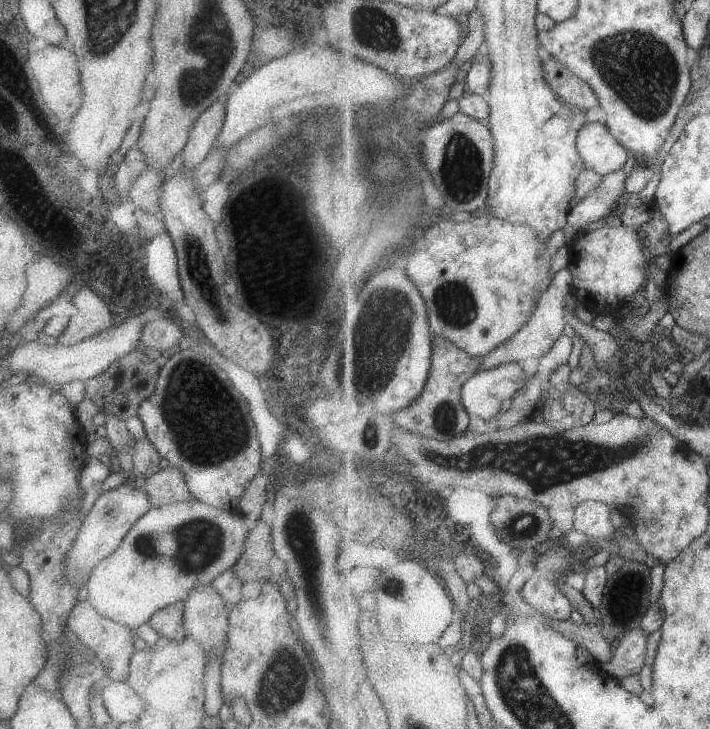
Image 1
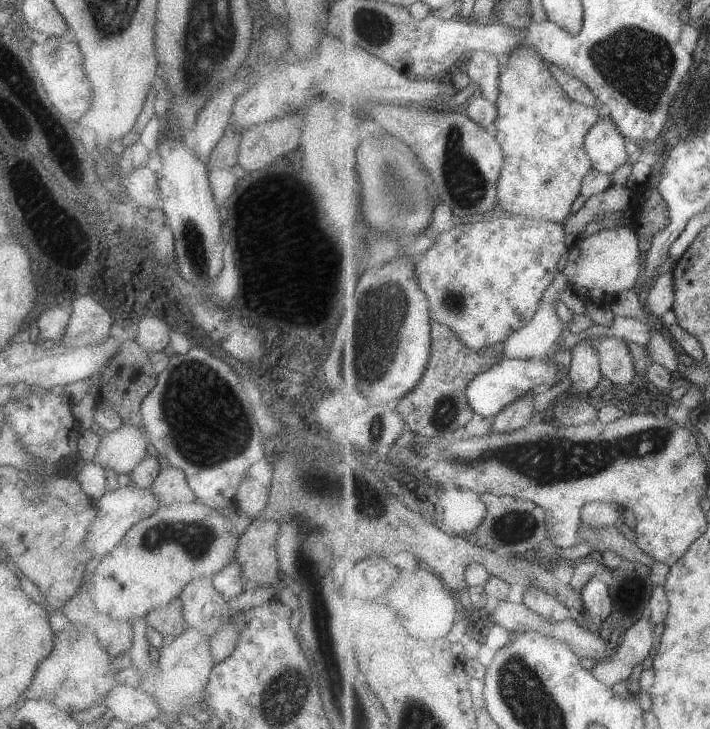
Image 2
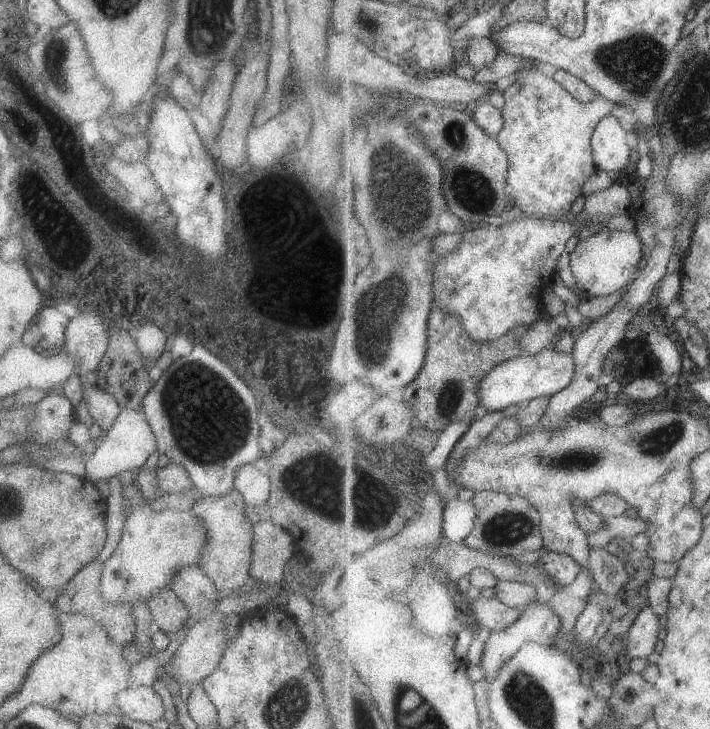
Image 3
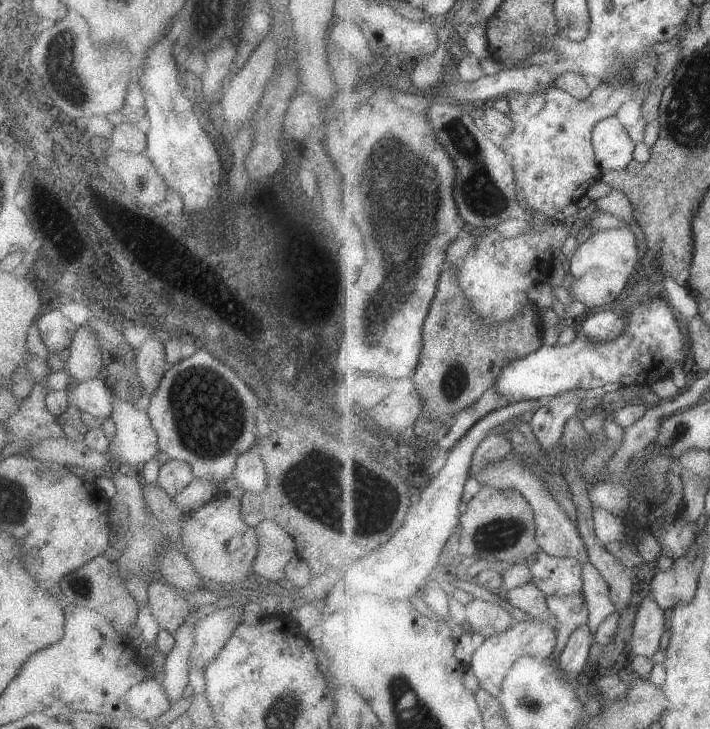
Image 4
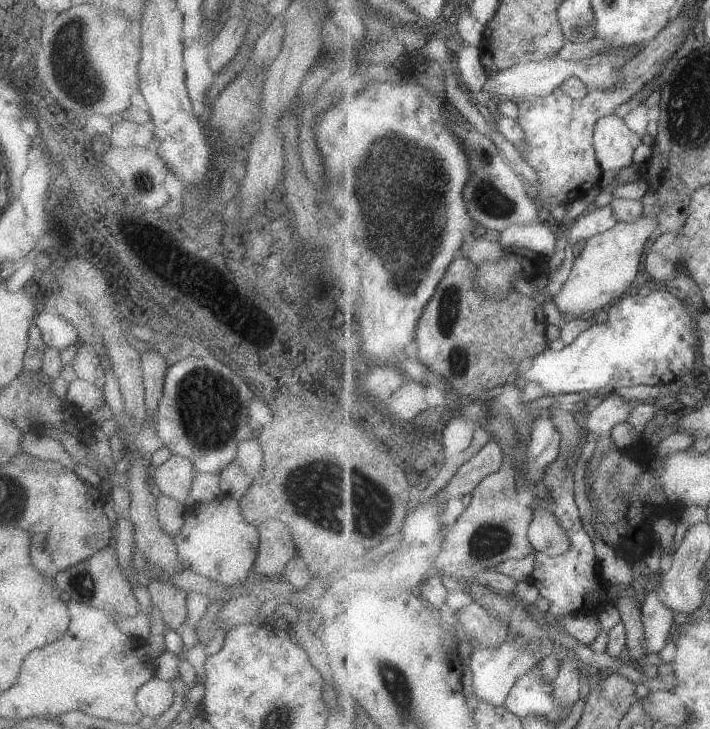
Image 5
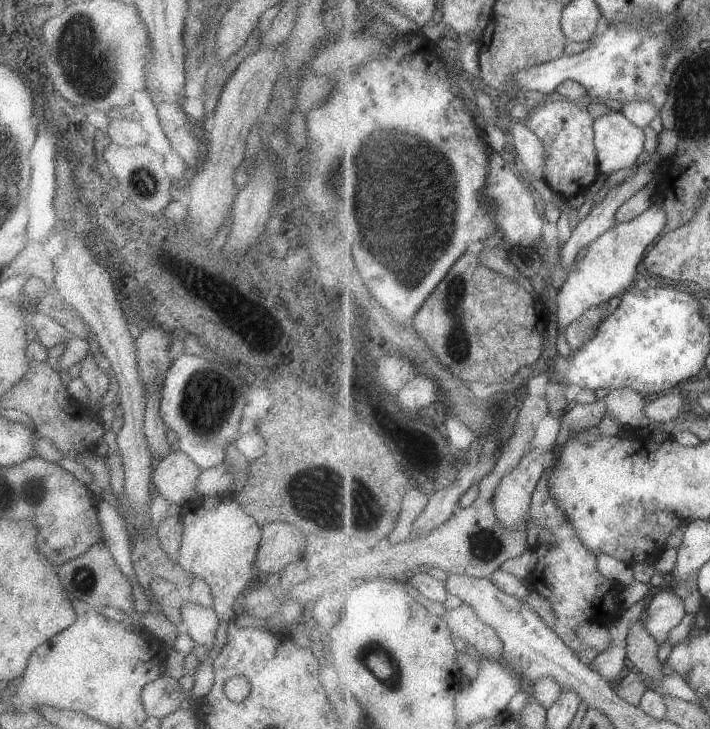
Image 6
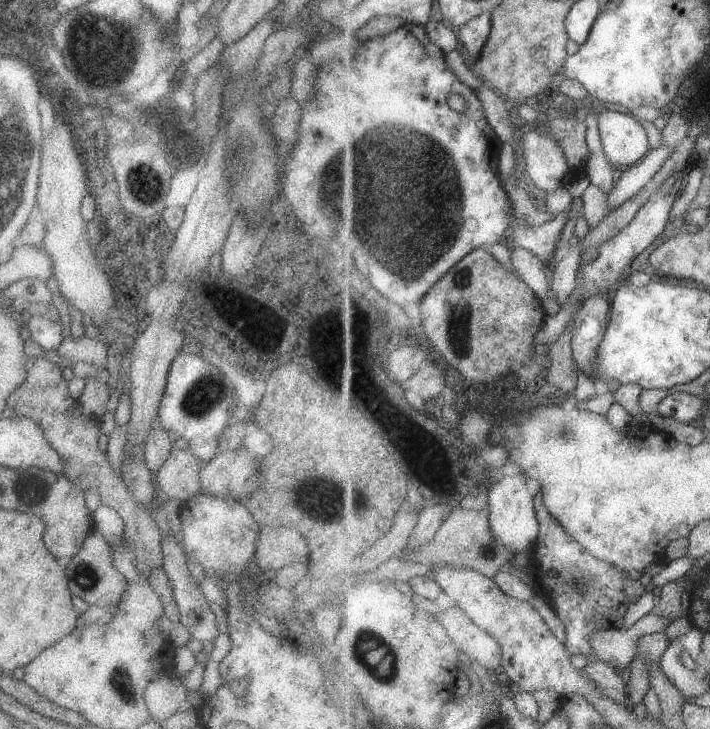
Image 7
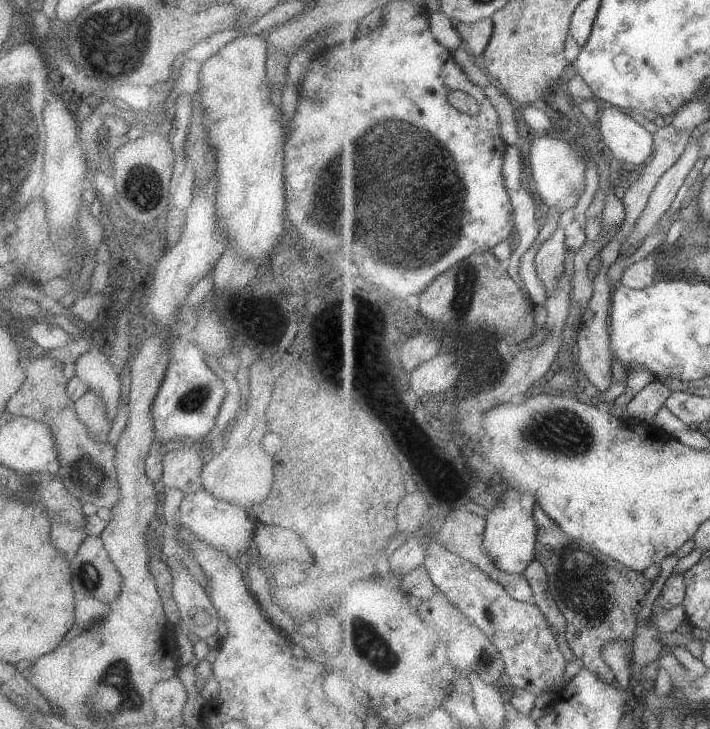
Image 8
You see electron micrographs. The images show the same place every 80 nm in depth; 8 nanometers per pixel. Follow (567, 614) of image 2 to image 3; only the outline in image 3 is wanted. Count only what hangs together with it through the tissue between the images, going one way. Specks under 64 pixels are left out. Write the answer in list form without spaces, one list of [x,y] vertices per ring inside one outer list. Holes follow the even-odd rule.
[[[542,600],[533,603],[527,610],[523,610],[521,618],[515,620],[511,626],[503,630],[493,631],[493,634],[484,640],[484,649],[479,666],[485,671],[485,680],[491,681],[498,675],[498,672],[511,660],[528,642],[539,643],[546,647],[555,645],[556,635],[560,632],[561,618],[547,606]]]

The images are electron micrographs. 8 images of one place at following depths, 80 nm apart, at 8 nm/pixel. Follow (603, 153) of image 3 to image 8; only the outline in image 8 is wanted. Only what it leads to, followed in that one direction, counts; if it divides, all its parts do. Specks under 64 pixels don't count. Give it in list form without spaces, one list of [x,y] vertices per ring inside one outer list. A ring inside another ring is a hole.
[[[612,105],[601,111],[595,127],[597,136],[604,141],[612,156],[622,163],[639,166],[654,154],[653,134],[619,107]]]

